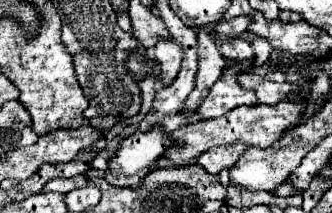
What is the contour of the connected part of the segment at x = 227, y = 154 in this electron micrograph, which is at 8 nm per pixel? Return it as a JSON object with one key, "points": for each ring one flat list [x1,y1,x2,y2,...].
{"points":[[219,145,213,149,207,149,197,157,197,163,207,169,207,173,217,175,221,169,229,169,237,163,237,159,243,155,245,145]]}

